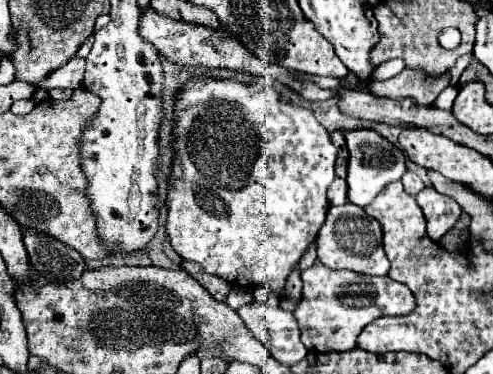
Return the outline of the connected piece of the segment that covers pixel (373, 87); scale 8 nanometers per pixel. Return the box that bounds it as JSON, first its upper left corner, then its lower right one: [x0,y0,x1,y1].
[366,70,448,104]

